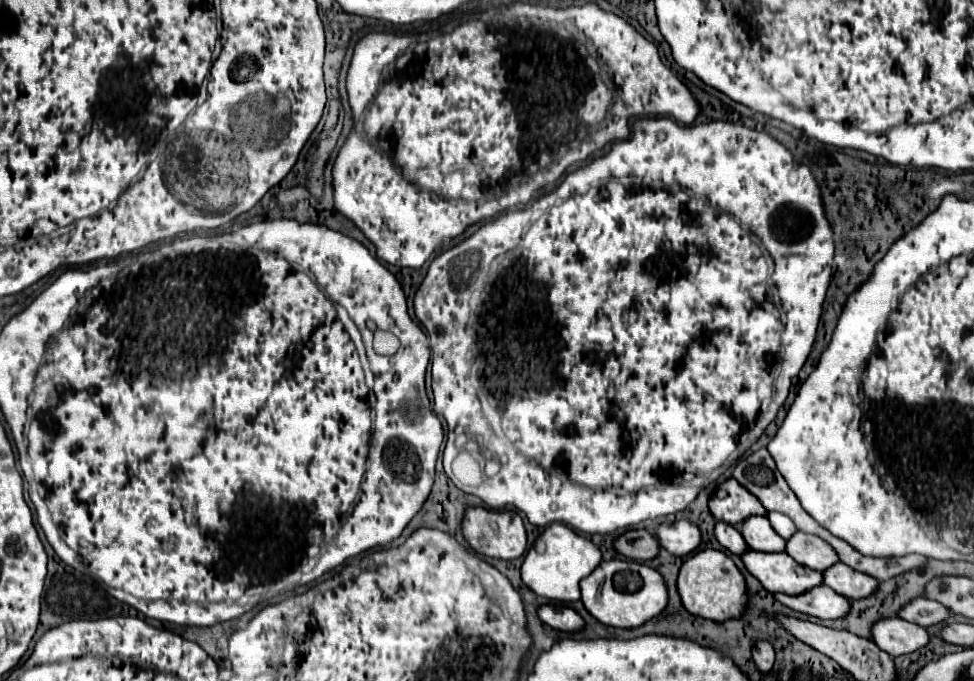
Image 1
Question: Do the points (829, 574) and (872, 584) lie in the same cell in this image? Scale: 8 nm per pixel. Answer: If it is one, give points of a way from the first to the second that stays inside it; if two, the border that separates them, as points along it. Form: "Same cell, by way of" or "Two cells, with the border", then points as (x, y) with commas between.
Same cell, by way of (842, 586), (866, 588)

